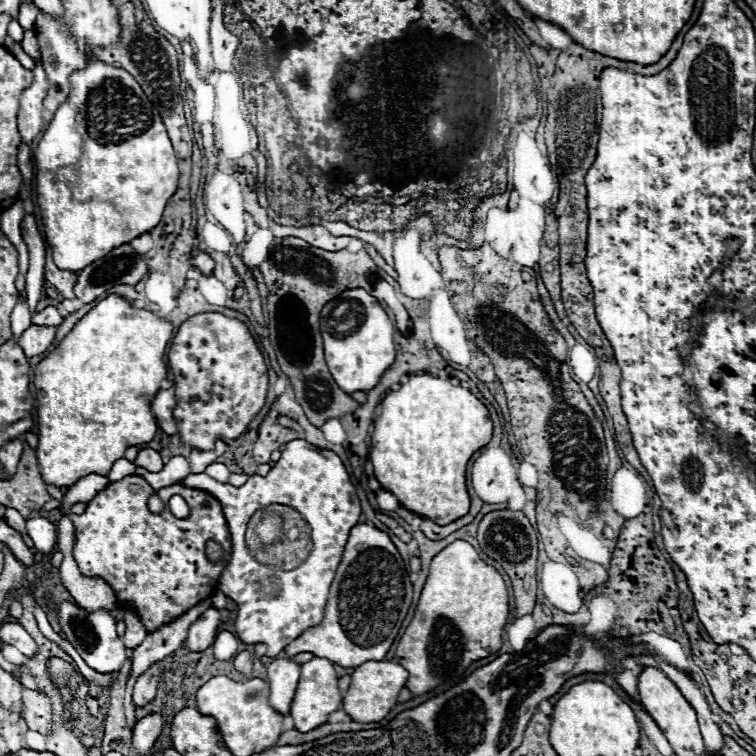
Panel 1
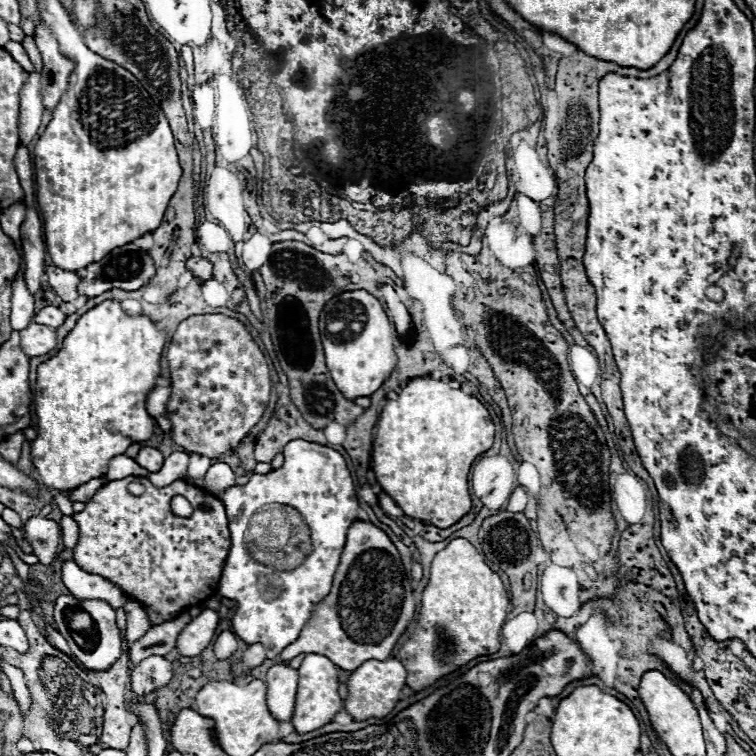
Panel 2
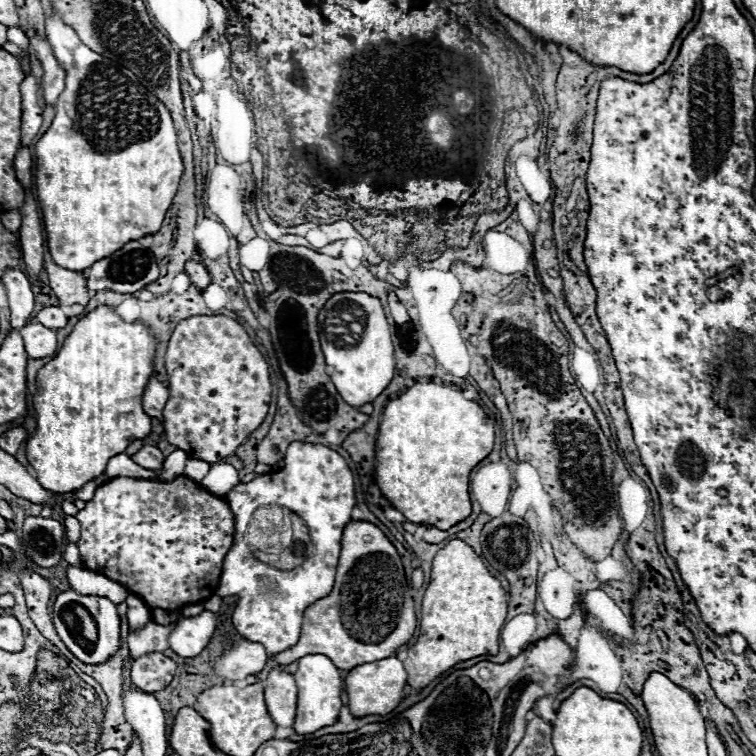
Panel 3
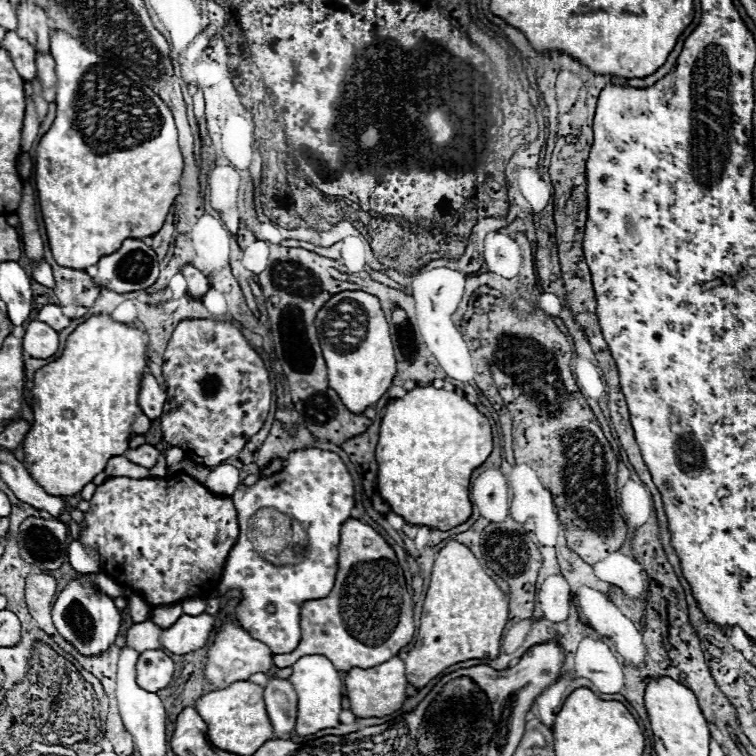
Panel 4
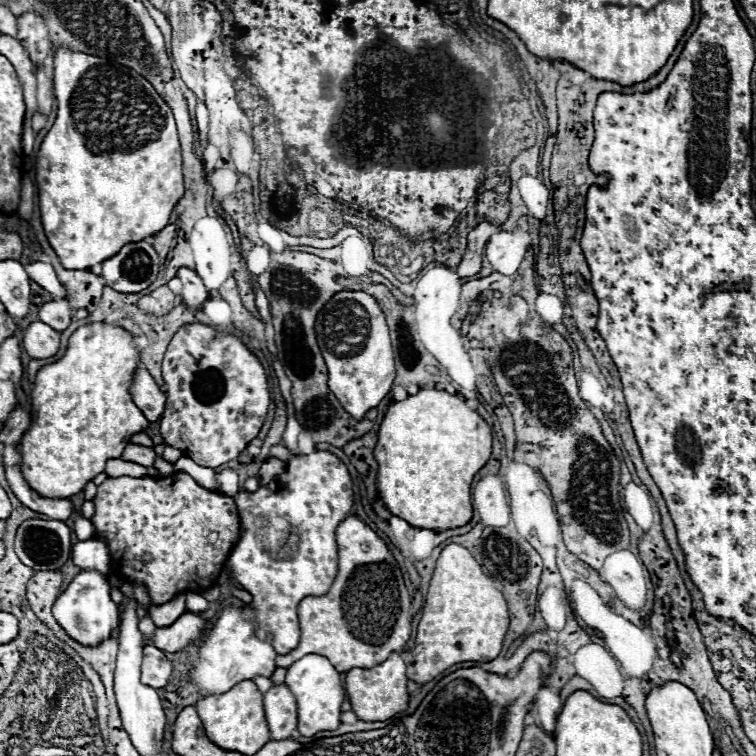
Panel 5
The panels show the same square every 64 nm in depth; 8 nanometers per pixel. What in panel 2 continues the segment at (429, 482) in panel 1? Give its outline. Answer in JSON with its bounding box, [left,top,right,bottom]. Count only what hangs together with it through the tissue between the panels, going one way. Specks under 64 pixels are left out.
[372,376,494,528]

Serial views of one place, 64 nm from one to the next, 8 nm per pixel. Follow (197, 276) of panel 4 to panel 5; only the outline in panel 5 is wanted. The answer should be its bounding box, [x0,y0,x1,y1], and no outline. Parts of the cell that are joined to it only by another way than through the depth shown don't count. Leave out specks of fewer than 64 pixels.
[178,268,208,310]

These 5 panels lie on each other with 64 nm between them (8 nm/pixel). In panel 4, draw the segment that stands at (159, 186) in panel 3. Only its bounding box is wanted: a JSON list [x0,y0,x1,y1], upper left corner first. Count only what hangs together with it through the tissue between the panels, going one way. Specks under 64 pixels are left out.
[36,30,182,270]

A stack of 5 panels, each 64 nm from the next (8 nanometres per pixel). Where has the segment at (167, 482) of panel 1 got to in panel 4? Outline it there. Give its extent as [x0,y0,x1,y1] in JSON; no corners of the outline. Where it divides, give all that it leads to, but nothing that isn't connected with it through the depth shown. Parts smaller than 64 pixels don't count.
[166,448,186,476]

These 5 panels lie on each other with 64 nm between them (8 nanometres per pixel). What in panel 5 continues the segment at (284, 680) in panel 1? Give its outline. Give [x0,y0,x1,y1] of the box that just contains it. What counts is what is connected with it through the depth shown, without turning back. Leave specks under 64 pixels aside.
[264,684,296,740]

